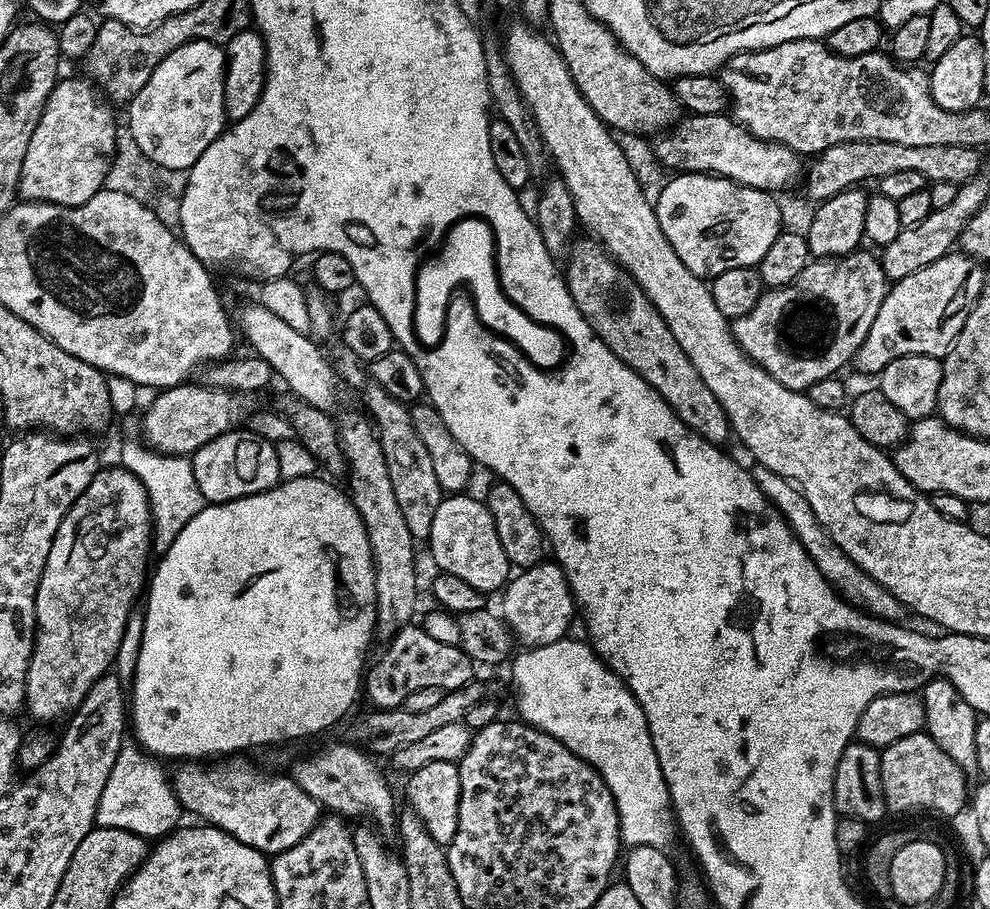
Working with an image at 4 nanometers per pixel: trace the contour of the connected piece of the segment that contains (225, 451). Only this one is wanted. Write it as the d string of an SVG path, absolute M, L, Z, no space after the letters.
M233 430L222 434L214 438L214 442L206 442L206 446L192 453L190 459L198 490L202 490L202 498L210 504L262 494L281 483L276 445L250 430Z

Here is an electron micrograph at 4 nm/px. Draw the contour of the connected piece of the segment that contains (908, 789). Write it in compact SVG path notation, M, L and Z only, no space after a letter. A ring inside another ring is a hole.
M921 730L906 738L898 738L890 746L882 749L882 790L884 800L894 813L908 812L911 808L925 808L928 812L937 812L940 816L956 816L965 811L966 801L970 796L970 784L966 781L966 773L956 765L954 758Z

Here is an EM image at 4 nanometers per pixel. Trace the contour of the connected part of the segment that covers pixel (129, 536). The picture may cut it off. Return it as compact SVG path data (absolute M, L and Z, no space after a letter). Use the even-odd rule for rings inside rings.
M122 466L115 467L101 467L90 482L90 486L86 486L84 493L74 502L74 506L70 506L66 518L62 518L62 526L58 526L58 534L54 534L54 546L50 546L50 558L46 558L46 566L42 570L42 578L38 582L38 590L36 591L36 645L28 663L26 694L24 695L26 712L29 712L36 719L33 721L36 722L52 722L48 720L60 720L63 716L65 718L71 717L86 698L90 686L94 686L94 682L98 682L98 678L105 675L113 667L118 642L122 642L122 632L126 630L126 622L137 607L136 599L139 596L141 599L150 580L148 555L153 555L154 549L152 547L152 511L150 510L148 495L142 486L142 482L138 482L138 478L134 478L134 474L130 474Z

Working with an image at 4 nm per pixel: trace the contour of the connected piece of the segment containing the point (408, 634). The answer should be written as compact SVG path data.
M409 626L398 630L391 640L383 645L384 653L367 665L362 680L362 692L373 709L399 708L414 694L414 690L427 690L430 686L453 692L473 683L474 662L464 653L459 644L446 646L426 634L422 626Z

